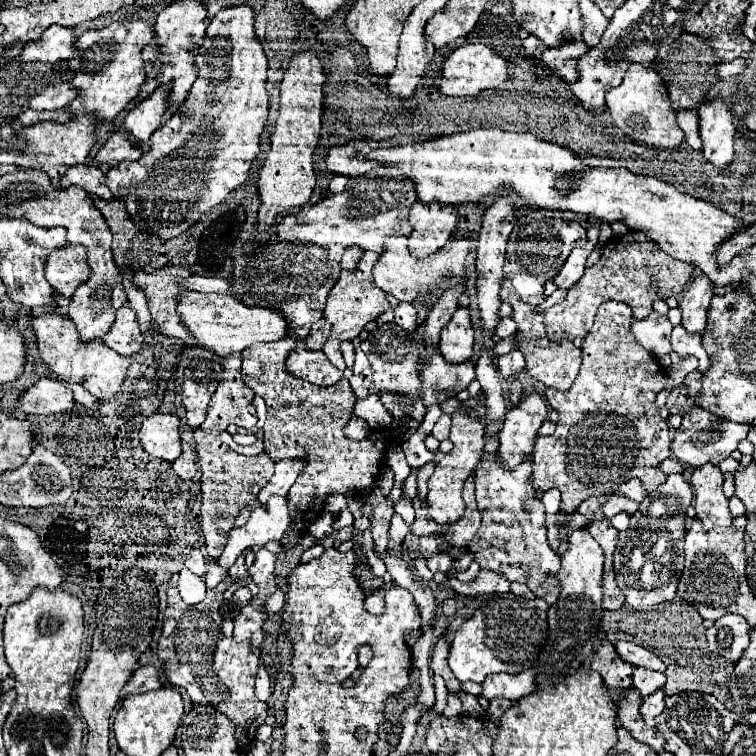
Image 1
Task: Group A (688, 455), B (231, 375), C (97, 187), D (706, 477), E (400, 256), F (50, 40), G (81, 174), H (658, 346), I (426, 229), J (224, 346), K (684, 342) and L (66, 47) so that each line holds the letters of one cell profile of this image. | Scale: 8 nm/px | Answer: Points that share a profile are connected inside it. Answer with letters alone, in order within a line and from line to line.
A
B
C G
D
E
F L
H
I
J
K

